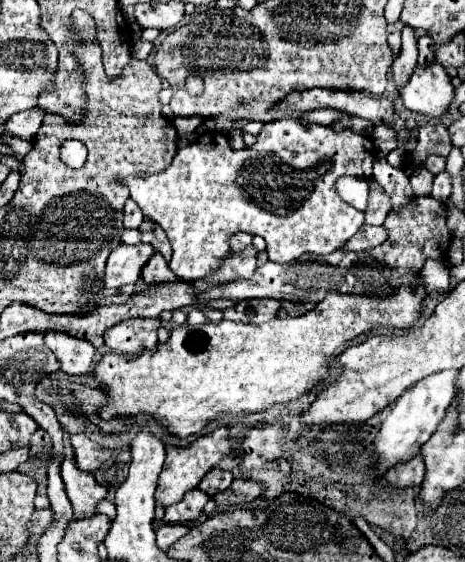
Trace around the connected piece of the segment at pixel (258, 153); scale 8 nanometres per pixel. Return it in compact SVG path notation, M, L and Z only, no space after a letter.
M282 118L282 120L274 120L274 122L268 122L264 124L264 128L260 130L258 134L258 140L252 148L244 148L244 150L232 150L230 144L228 144L228 138L224 138L222 134L208 134L208 136L200 136L198 142L186 146L186 148L180 148L172 160L172 164L160 172L160 174L152 174L152 176L146 176L146 174L138 174L134 176L132 180L124 180L122 184L128 188L130 192L130 198L140 206L140 210L144 212L144 216L152 222L156 222L168 236L170 240L170 246L172 246L172 260L168 262L170 270L178 276L178 280L182 282L196 282L196 280L204 280L208 276L212 276L214 272L220 270L222 266L222 260L230 254L230 236L236 234L236 232L248 232L252 236L262 236L268 244L268 258L272 262L278 262L278 264L286 264L286 262L292 262L292 260L298 260L300 256L304 254L330 254L334 252L336 248L340 248L346 240L350 240L358 230L360 226L364 224L364 212L356 210L354 206L350 206L348 202L344 202L338 192L336 192L336 180L342 178L342 176L358 176L358 178L370 178L372 176L372 164L374 164L374 156L376 156L376 148L374 148L374 142L370 136L362 136L362 134L356 134L352 130L342 130L342 132L334 132L330 126L320 126L320 124L302 124L302 120L298 118Z

